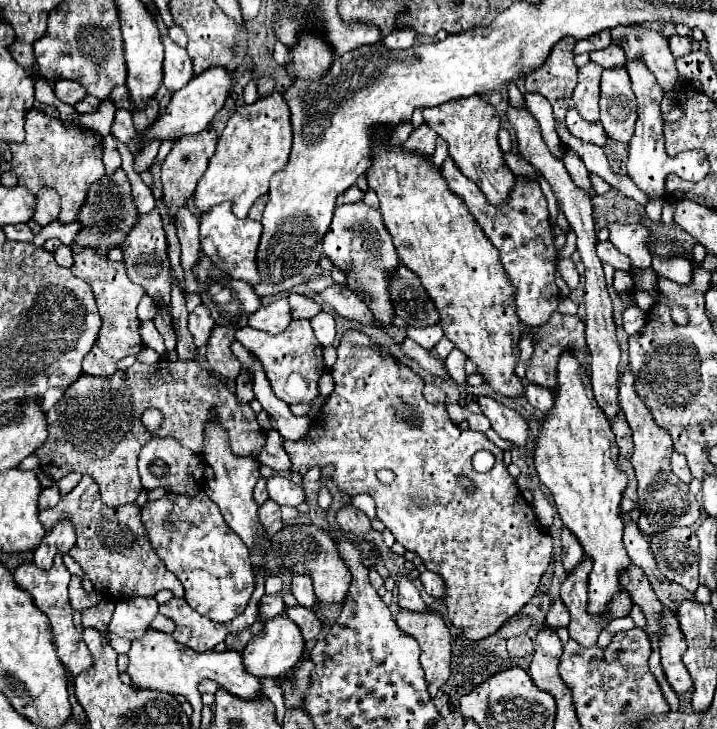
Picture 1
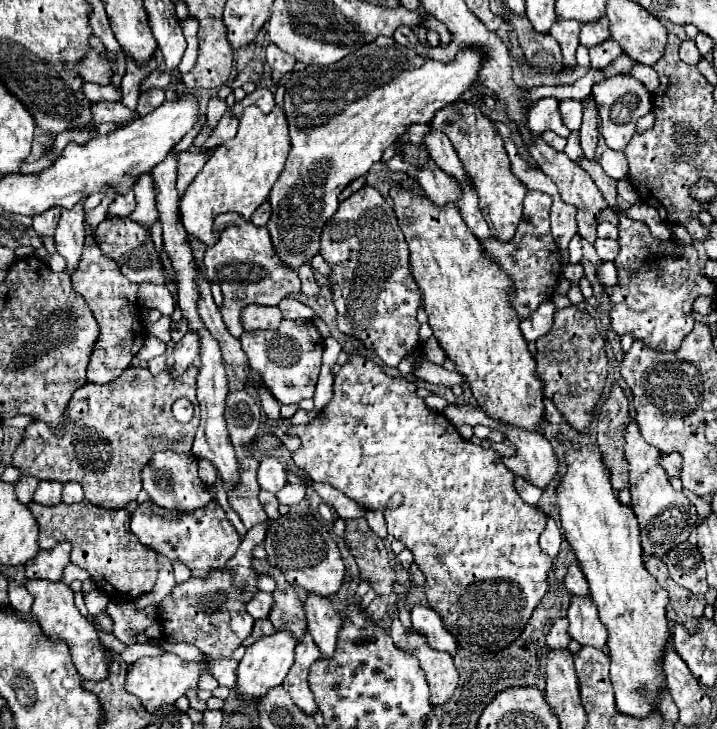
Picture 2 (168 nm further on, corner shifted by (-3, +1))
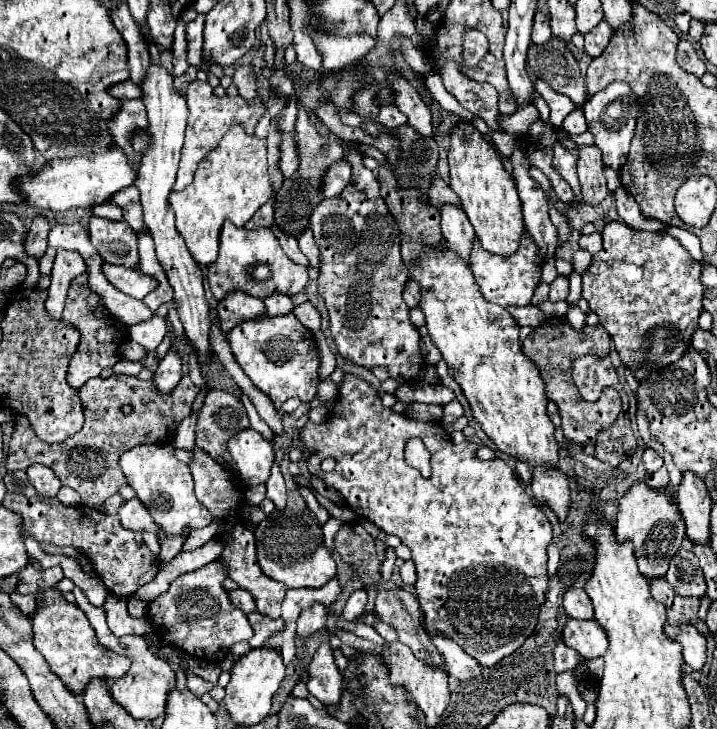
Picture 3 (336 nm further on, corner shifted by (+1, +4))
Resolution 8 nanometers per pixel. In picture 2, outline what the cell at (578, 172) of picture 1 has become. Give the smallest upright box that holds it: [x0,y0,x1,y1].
[564,132,584,162]

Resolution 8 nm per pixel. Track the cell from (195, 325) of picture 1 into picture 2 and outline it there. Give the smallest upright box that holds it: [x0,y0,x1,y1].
[170,332,200,378]

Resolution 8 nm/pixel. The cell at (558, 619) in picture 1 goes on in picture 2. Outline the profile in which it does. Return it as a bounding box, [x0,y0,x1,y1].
[546,618,570,648]

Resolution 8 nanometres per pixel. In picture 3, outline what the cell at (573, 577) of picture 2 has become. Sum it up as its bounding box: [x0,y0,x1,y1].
[564,589,594,619]

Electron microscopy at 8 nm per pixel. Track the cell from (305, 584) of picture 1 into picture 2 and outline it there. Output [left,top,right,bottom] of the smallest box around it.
[304,592,342,658]

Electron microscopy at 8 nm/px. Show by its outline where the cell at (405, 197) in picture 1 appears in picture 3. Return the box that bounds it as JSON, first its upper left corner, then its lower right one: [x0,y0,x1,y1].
[410,247,560,467]

